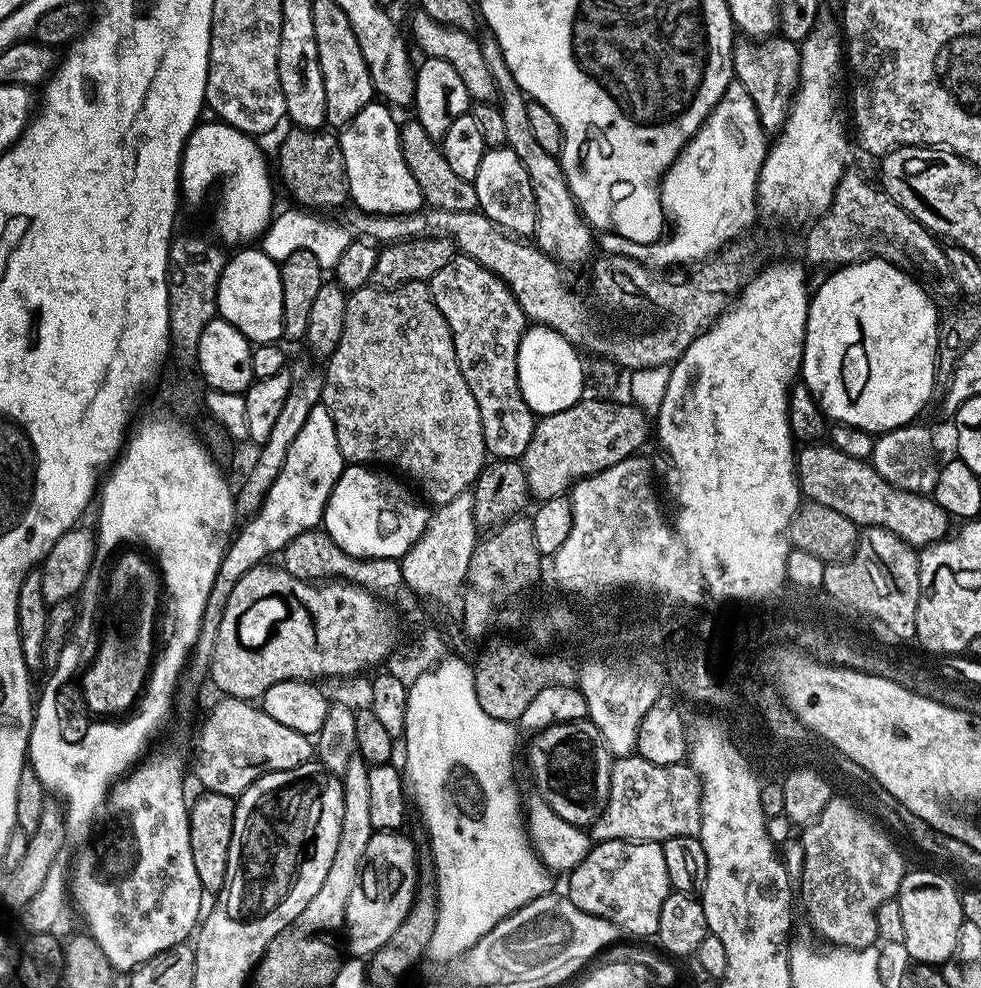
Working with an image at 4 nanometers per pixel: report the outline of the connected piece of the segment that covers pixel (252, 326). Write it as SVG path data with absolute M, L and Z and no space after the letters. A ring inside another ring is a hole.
M244 246L233 251L226 270L218 282L219 319L230 322L253 345L274 344L283 337L282 330L282 278L280 266L256 246Z

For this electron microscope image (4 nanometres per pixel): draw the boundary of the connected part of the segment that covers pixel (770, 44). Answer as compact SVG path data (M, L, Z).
M752 38L737 39L732 49L732 71L738 83L750 94L765 133L779 132L800 86L800 44L783 38L764 38L759 42Z

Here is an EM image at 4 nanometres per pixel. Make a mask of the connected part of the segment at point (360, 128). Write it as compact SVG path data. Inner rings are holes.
M383 102L368 104L339 133L340 149L346 166L348 195L351 203L362 212L377 212L383 216L403 216L410 212L421 211L424 199L414 182L414 174L406 166L400 149L400 124L395 120L393 109Z

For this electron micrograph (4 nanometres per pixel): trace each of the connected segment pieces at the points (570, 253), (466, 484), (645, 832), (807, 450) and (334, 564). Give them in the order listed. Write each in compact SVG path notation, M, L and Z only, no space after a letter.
M488 34L485 37L480 40L480 49L482 58L486 58L490 66L490 74L496 84L496 96L506 125L506 145L514 150L514 154L518 154L522 166L526 166L526 174L530 174L530 186L534 186L534 202L536 203L534 243L537 248L542 249L545 254L561 265L584 263L587 265L593 259L594 229L580 215L576 200L568 189L564 171L560 168L559 159L546 154L546 150L542 150L542 146L538 146L538 141L534 139L534 133L530 130L530 117L526 114L529 97L525 96L518 86L510 66L506 66L502 46L498 46L495 36Z
M410 280L397 288L383 290L375 286L355 289L346 302L346 322L342 326L342 338L338 338L338 346L334 350L334 354L328 357L323 373L322 403L326 406L326 410L330 410L330 418L334 418L334 430L338 434L338 450L342 450L348 464L367 464L369 466L389 464L390 467L397 468L397 470L392 469L397 473L405 472L410 479L416 480L417 486L433 500L433 505L436 506L450 502L450 498L458 498L458 494L469 491L475 484L478 474L486 463L482 418L478 414L478 402L474 402L474 394L470 394L470 386L466 386L466 378L462 378L462 370L458 366L450 326L446 326L446 318L442 318L438 306L432 300L431 287L425 281Z
M638 754L613 759L610 794L602 814L590 825L593 841L654 840L700 834L700 776L687 762L658 766Z
M808 442L796 454L796 479L800 482L800 491L809 501L830 506L830 510L838 510L838 514L846 514L857 526L879 526L889 528L898 538L902 538L917 550L923 550L929 544L937 544L949 535L950 517L936 504L931 495L920 495L918 492L907 492L884 481L868 460L850 458L850 454L842 454L842 450L833 448L828 442Z
M313 530L306 534L298 534L288 545L284 547L282 553L282 566L294 578L307 580L309 582L331 582L342 580L350 584L356 584L360 588L373 594L384 594L380 592L392 592L397 587L403 585L402 570L400 561L394 558L370 558L363 560L361 556L346 554L342 546L334 542L327 532L323 530Z

